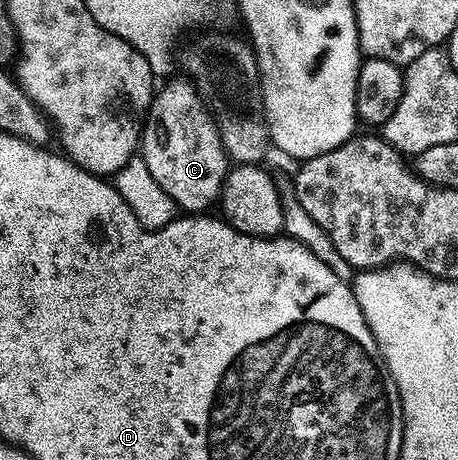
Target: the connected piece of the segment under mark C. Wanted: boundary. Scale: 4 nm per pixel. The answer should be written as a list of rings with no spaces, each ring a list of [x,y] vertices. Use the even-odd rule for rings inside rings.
[[[167,81],[163,88],[154,92],[151,100],[151,106],[147,109],[145,122],[141,128],[141,158],[145,161],[145,165],[149,165],[149,173],[153,173],[157,185],[161,185],[161,189],[165,189],[165,193],[169,193],[169,197],[173,197],[176,208],[183,213],[203,213],[208,209],[207,207],[215,207],[219,198],[219,192],[223,190],[223,179],[227,176],[229,170],[229,160],[223,152],[223,146],[219,140],[219,130],[216,129],[212,116],[205,110],[204,100],[201,98],[198,90],[194,86],[191,87],[187,83],[171,83],[175,81]]]

